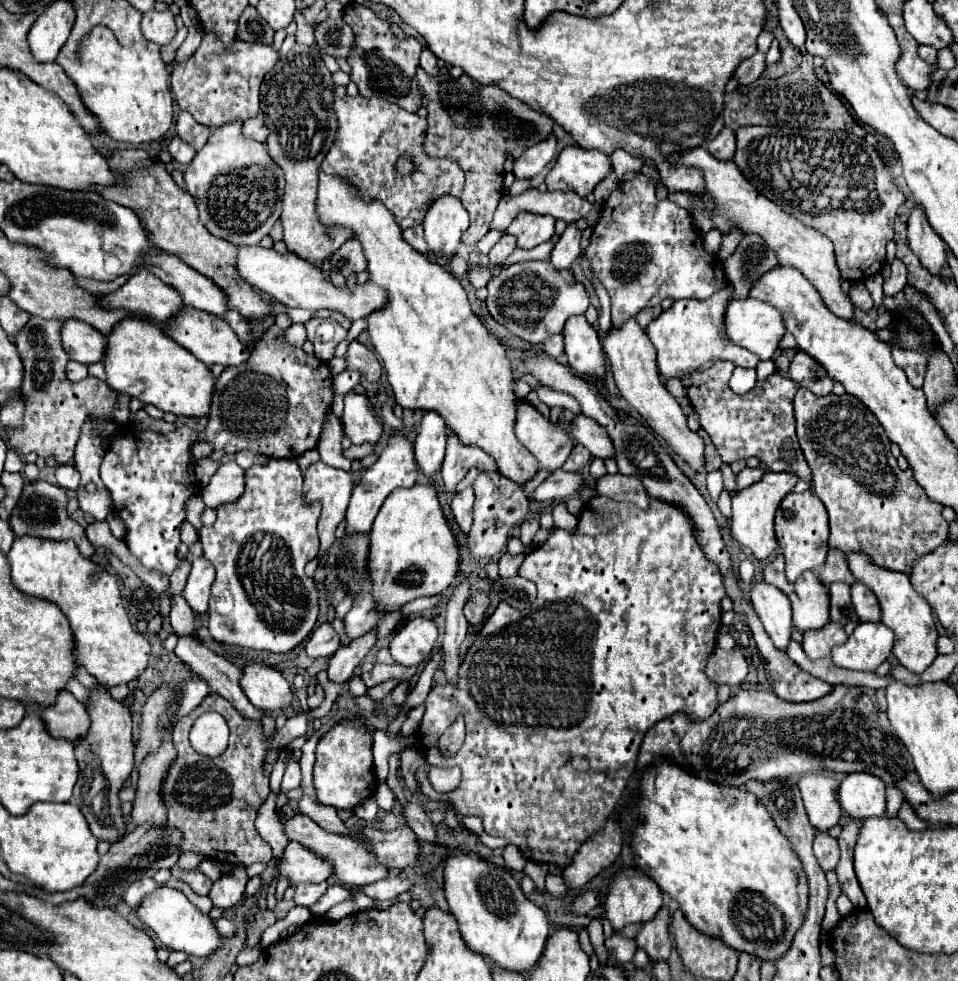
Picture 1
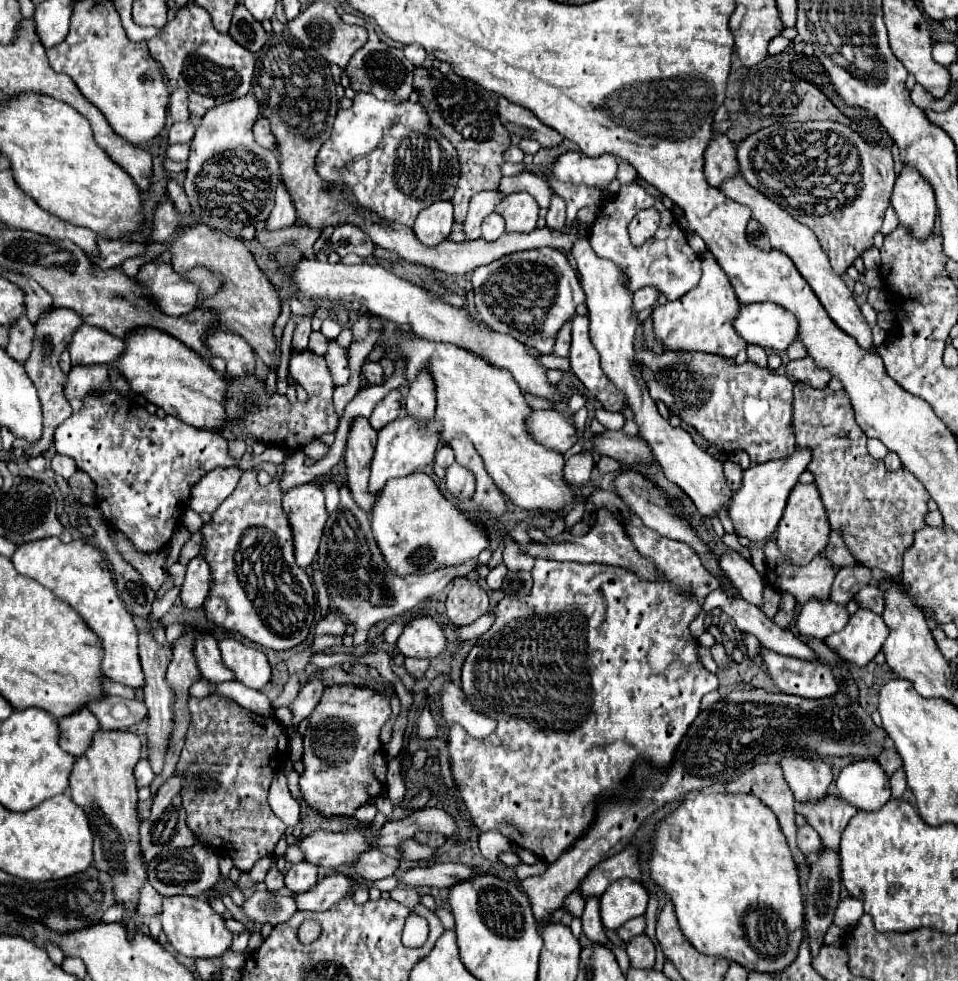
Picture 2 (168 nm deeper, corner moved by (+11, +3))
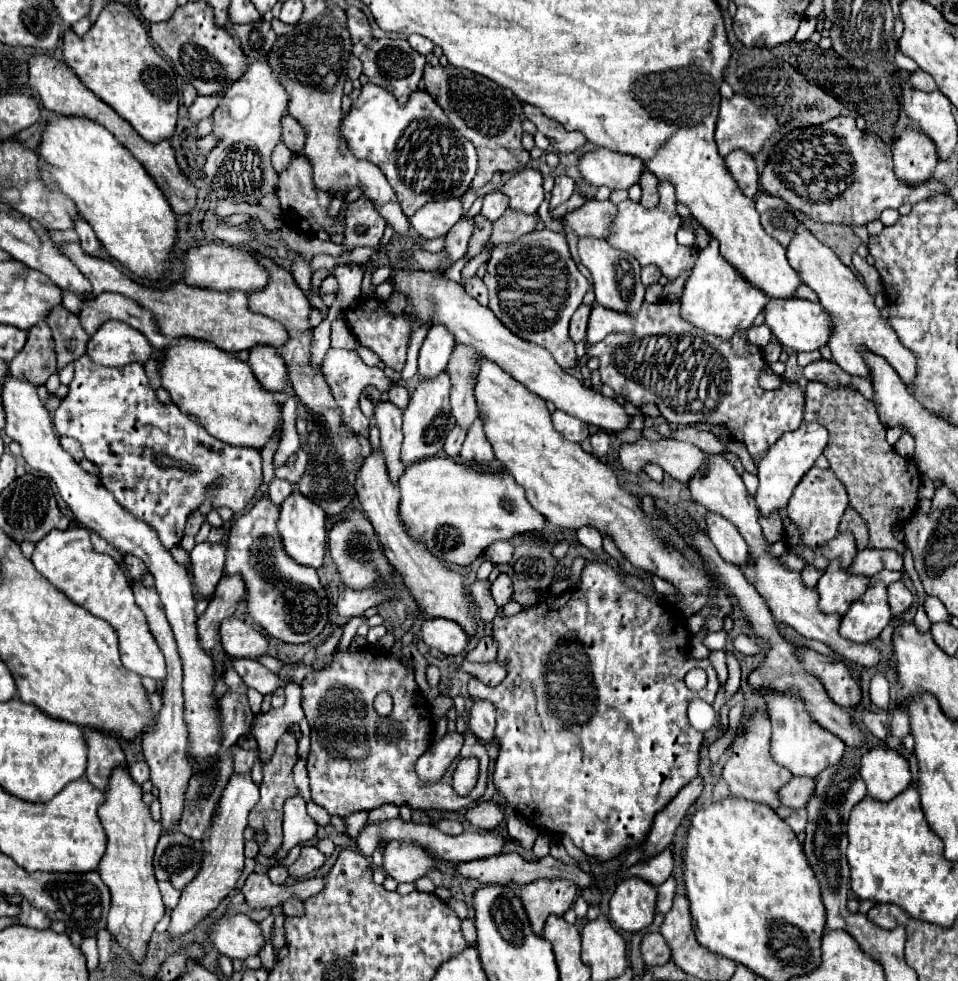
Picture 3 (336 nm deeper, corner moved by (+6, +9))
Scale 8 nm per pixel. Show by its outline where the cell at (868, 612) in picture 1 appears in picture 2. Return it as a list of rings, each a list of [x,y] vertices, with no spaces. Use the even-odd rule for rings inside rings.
[[[863,586],[853,602],[859,606],[859,608],[865,608],[865,610],[871,610],[875,614],[881,614],[883,612],[883,606],[885,606],[885,600],[883,600],[883,594],[875,588],[875,586]]]

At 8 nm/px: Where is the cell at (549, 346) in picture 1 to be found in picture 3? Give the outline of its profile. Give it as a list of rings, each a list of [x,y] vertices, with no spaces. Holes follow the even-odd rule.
[[[580,304],[580,308],[574,312],[570,320],[570,336],[574,342],[584,342],[586,340],[586,330],[588,330],[588,316],[594,304]]]

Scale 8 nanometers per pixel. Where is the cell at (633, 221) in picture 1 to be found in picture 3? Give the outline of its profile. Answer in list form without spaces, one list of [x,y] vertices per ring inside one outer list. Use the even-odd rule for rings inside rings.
[[[660,182],[658,186],[660,202],[654,208],[644,208],[640,202],[624,200],[618,204],[618,216],[614,220],[612,234],[606,238],[612,246],[630,252],[640,266],[656,264],[668,280],[674,280],[682,270],[690,270],[698,258],[698,250],[694,246],[680,246],[676,242],[676,232],[682,224],[682,218],[676,212],[676,194],[672,182]]]

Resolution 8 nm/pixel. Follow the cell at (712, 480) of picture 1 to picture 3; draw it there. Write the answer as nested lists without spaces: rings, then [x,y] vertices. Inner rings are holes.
[[[706,512],[704,518],[706,518],[706,534],[710,536],[710,540],[716,546],[716,550],[720,552],[720,556],[730,564],[736,564],[736,566],[744,564],[748,546],[746,546],[744,538],[740,536],[738,528],[716,512]]]

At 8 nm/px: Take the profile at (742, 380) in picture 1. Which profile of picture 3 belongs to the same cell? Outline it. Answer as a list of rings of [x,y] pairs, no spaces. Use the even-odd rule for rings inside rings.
[[[765,323],[758,327],[752,326],[748,329],[747,334],[748,341],[761,349],[771,341],[772,336],[769,327]]]

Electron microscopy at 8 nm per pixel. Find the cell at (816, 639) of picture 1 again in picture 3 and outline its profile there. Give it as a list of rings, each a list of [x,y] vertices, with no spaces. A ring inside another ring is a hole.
[[[832,560],[832,564],[828,564],[828,568],[824,570],[822,578],[816,584],[820,592],[820,610],[828,614],[830,612],[846,614],[852,602],[860,594],[864,594],[868,584],[870,584],[868,576],[852,576],[848,568],[840,566],[840,560]]]

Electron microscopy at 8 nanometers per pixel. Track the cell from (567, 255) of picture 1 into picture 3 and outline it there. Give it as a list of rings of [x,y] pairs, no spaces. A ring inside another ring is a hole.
[[[558,176],[554,182],[552,198],[550,198],[550,208],[556,208],[558,204],[566,202],[574,192],[574,180],[570,176]]]

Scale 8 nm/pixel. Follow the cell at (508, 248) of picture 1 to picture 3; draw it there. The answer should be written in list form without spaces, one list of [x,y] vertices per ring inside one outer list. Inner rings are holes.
[[[494,190],[494,192],[488,192],[488,194],[484,196],[482,214],[484,214],[488,220],[496,222],[496,220],[504,214],[506,208],[508,208],[508,198],[502,194],[502,190]]]

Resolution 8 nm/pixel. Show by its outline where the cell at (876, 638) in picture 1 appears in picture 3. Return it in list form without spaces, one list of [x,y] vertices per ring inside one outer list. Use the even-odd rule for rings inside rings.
[[[876,582],[844,614],[840,634],[852,642],[870,642],[880,636],[890,620],[892,614],[886,596],[886,584]]]

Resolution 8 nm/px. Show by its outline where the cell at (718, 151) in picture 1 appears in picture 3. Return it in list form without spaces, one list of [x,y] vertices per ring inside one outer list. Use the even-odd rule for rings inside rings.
[[[734,150],[730,152],[730,156],[724,158],[726,164],[728,164],[728,170],[730,174],[734,176],[734,180],[738,182],[740,190],[754,198],[756,192],[758,192],[758,178],[760,178],[760,172],[758,172],[758,166],[754,162],[754,158],[742,150]]]

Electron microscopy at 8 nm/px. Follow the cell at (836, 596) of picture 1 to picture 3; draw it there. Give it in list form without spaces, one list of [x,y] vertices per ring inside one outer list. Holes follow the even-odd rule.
[[[864,548],[852,562],[852,572],[874,576],[880,570],[902,570],[902,556],[896,550],[878,550],[878,548]]]

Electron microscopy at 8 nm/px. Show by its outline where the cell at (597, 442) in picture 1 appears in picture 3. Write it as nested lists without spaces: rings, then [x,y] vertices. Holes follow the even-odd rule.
[[[642,438],[638,440],[636,444],[624,444],[620,448],[620,462],[622,466],[632,472],[632,474],[640,474],[642,472],[642,466],[646,462],[656,462],[658,466],[662,466],[662,470],[666,474],[670,474],[672,478],[676,478],[678,482],[682,484],[688,484],[688,480],[692,476],[704,476],[706,470],[708,470],[708,454],[702,452],[698,446],[694,444],[688,444],[688,442],[678,442],[678,440],[668,440],[668,438],[662,438],[662,440],[648,440],[648,438]]]

